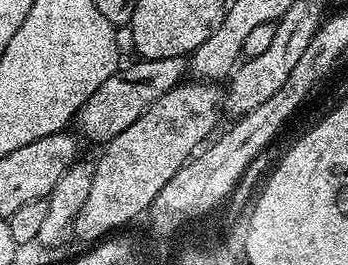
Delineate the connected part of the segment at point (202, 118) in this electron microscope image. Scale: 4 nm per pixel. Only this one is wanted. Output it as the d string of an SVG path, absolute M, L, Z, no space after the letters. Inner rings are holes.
M214 81L179 83L177 87L168 89L168 93L164 93L164 97L160 97L160 101L152 104L143 115L136 117L136 121L132 121L124 133L101 148L102 156L94 163L92 190L88 193L88 201L84 201L80 213L73 221L73 234L89 241L98 241L117 232L114 231L117 227L125 228L133 219L147 214L156 193L160 193L160 189L168 185L174 174L211 138L210 130L218 123L218 106L221 108L224 103L223 88L218 87L221 86Z

